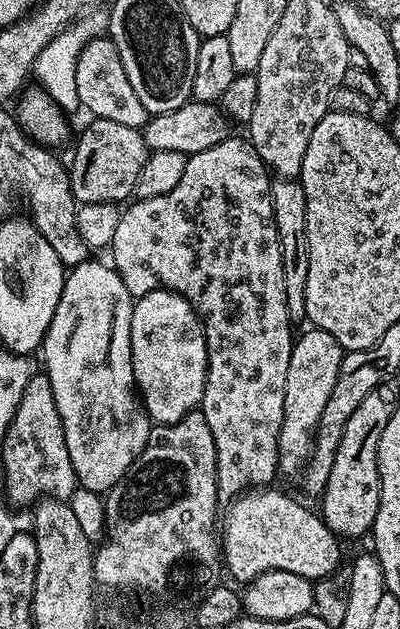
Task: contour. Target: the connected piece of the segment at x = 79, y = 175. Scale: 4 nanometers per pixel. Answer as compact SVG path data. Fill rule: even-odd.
M93 118L91 122L76 143L72 163L70 159L72 192L77 204L123 204L123 199L135 192L138 173L142 173L142 165L146 165L150 150L139 127L98 118Z

